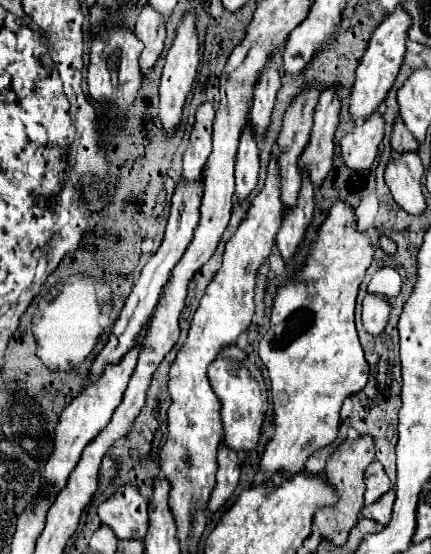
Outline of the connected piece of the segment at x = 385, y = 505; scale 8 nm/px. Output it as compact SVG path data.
M395 491L383 495L379 501L375 501L373 505L367 505L363 507L363 517L367 519L373 519L373 521L379 521L381 525L387 525L389 519L391 519L391 513L393 513L393 503L395 503Z

